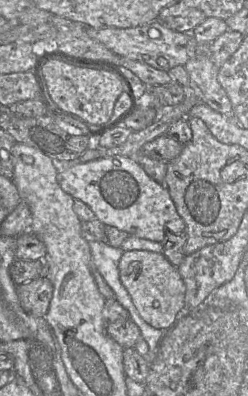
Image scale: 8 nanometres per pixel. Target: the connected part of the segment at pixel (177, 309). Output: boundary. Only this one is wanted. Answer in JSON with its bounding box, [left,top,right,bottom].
[119,250,185,331]

